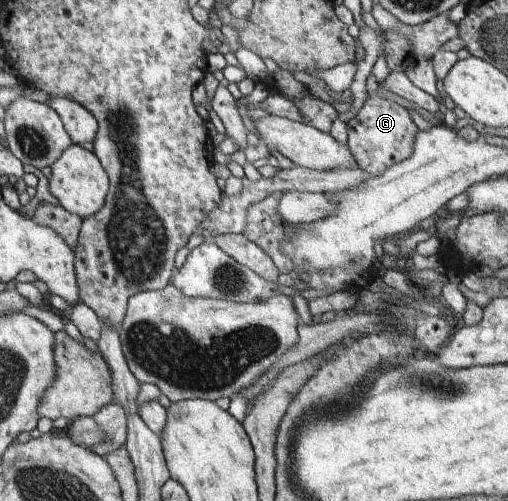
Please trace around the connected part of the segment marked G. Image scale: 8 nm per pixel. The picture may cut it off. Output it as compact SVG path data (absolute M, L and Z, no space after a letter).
M379 96L367 98L356 116L347 120L347 146L357 165L371 177L383 175L389 167L409 159L413 155L413 143L419 129L409 110L393 100Z

